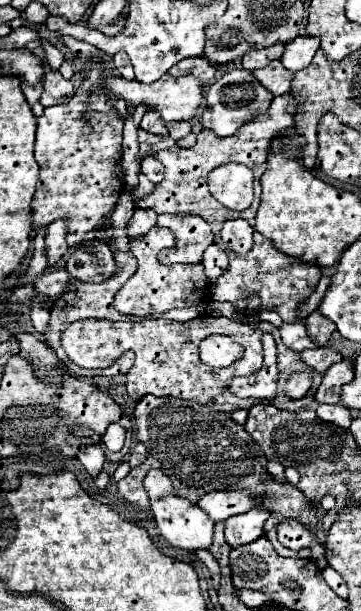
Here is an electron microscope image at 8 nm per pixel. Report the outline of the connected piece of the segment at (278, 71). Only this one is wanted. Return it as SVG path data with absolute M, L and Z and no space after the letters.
M271 61L267 67L263 69L257 69L253 73L261 85L265 85L273 95L283 95L283 93L289 93L291 89L291 79L295 77L295 73L287 71L281 61Z

